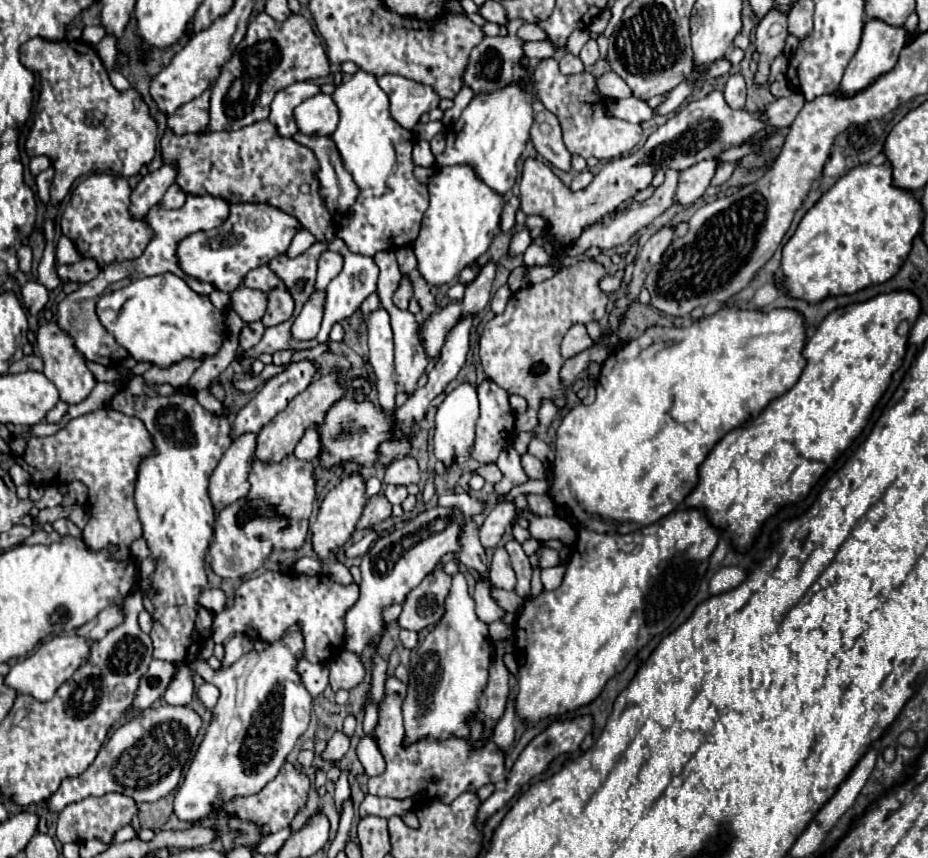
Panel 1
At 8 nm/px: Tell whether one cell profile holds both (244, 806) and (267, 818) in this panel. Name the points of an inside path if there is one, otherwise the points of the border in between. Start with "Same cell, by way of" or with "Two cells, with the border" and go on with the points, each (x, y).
Same cell, by way of (256, 808)

